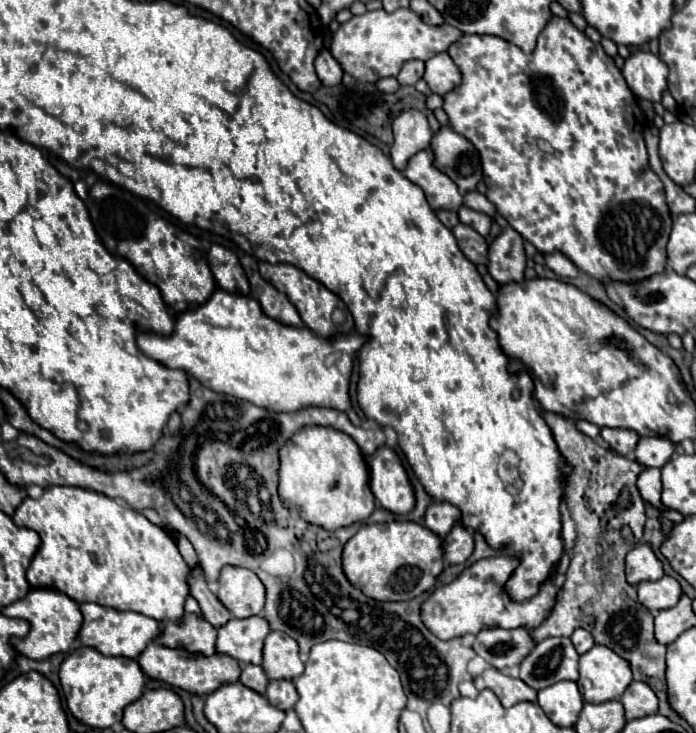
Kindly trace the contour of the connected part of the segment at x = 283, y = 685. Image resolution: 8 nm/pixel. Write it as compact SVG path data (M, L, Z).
M270 680L266 698L282 710L290 710L298 702L298 692L292 680Z

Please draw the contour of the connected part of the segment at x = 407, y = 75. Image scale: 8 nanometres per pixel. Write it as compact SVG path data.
M408 60L404 62L400 74L396 76L400 84L416 84L424 74L424 62L420 60Z

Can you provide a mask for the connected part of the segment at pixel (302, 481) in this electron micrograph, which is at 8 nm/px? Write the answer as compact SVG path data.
M306 426L280 448L278 494L286 508L296 508L306 522L326 530L366 520L376 508L372 490L368 490L368 468L358 444L330 426Z

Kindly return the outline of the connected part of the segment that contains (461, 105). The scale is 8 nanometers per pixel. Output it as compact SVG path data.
M552 16L552 20L542 30L542 34L538 38L538 46L532 52L532 56L524 54L518 46L510 44L508 40L498 38L498 36L490 36L490 34L488 36L486 34L484 36L480 36L480 34L462 36L460 40L450 44L448 54L462 72L460 84L454 90L444 94L444 106L442 108L448 116L450 128L456 130L458 134L462 134L464 138L468 138L476 146L476 150L480 154L480 162L482 162L482 172L484 172L486 198L496 206L498 214L504 216L506 222L524 240L534 244L536 250L542 254L562 252L580 272L588 274L590 278L594 278L602 284L604 284L604 278L616 278L616 282L632 282L632 278L650 278L652 274L660 274L660 270L666 270L664 250L668 246L668 234L672 230L672 216L670 216L670 210L666 204L664 184L656 176L656 172L650 168L650 162L648 162L648 150L646 150L646 142L642 136L646 122L642 120L642 110L638 108L634 94L628 90L628 86L624 86L624 76L620 74L614 60L604 52L604 48L598 42L592 42L570 20Z

